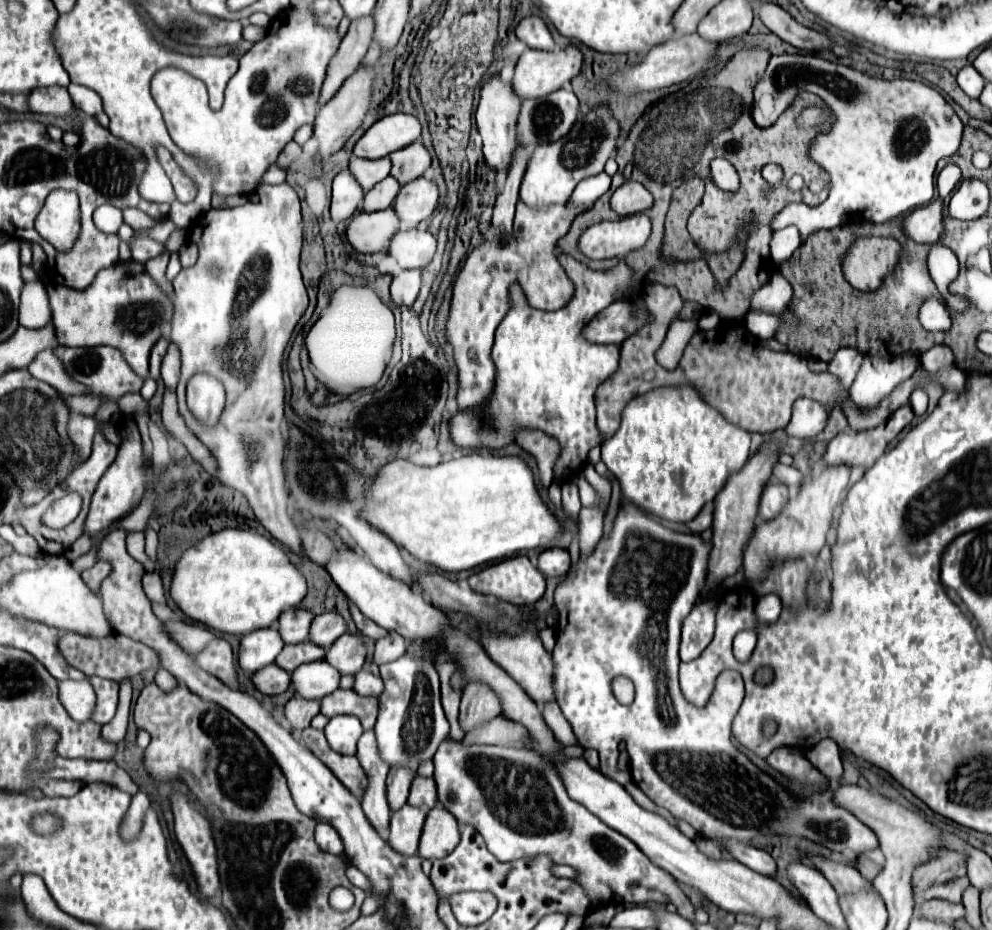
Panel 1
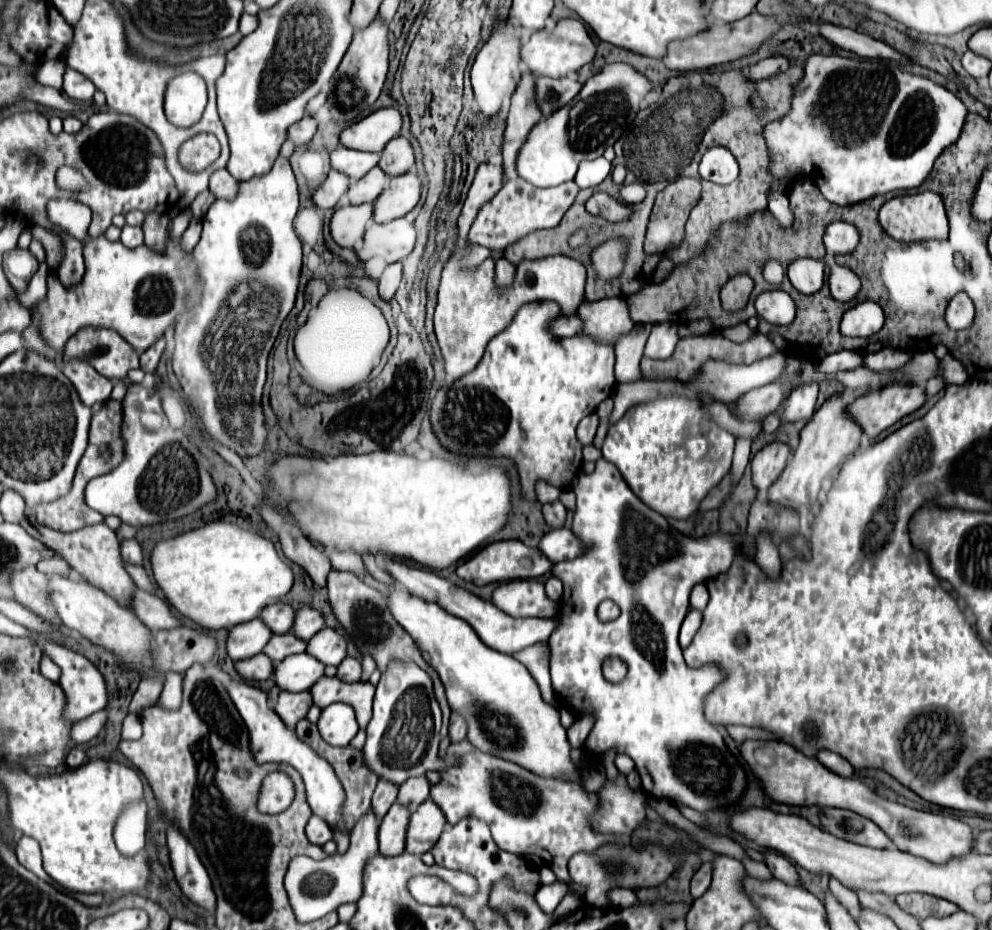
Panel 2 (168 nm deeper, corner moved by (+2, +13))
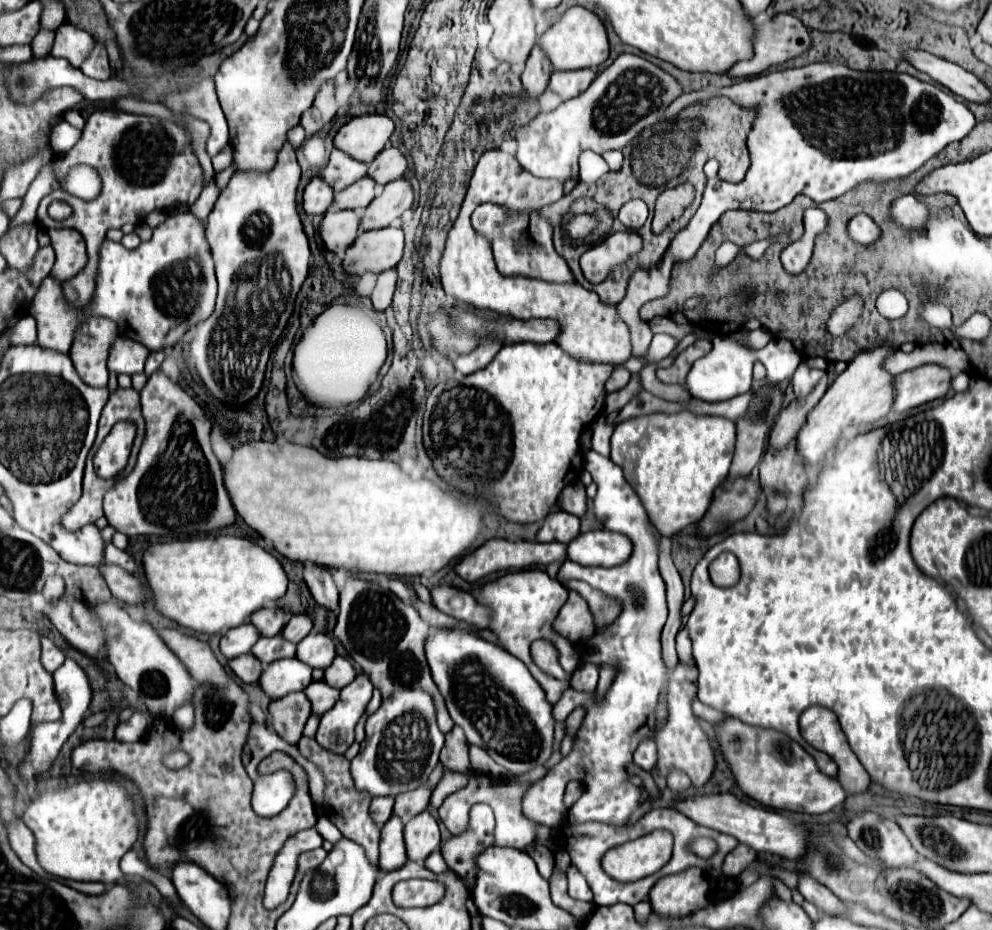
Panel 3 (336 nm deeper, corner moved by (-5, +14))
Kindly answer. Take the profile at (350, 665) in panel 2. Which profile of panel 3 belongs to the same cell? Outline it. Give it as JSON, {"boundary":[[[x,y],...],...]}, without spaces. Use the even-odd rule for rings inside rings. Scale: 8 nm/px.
{"boundary":[[[337,656],[337,658],[333,660],[333,664],[325,670],[323,682],[327,682],[329,686],[341,690],[341,688],[347,686],[349,682],[353,682],[353,678],[355,678],[355,670],[353,670],[351,662],[349,662],[347,658]]]}

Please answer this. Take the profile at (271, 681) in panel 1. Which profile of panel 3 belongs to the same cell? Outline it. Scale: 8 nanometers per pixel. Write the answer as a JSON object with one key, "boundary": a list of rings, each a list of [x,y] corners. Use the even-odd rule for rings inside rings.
{"boundary":[[[245,654],[245,656],[237,656],[237,658],[229,660],[229,668],[245,684],[257,682],[261,676],[261,670],[263,670],[261,662],[253,654]]]}

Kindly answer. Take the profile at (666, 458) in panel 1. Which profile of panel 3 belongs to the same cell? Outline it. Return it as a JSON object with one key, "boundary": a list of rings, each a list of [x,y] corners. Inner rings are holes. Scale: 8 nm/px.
{"boundary":[[[691,412],[677,414],[647,414],[623,420],[615,426],[611,436],[611,460],[623,470],[625,480],[641,498],[649,522],[663,536],[673,536],[689,524],[703,518],[713,498],[715,488],[727,478],[735,450],[735,424],[721,416],[695,416]]]}

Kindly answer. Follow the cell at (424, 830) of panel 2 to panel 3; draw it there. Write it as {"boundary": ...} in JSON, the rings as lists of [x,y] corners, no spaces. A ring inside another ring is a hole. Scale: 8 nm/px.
{"boundary":[[[425,810],[413,820],[409,820],[403,828],[405,836],[405,848],[407,848],[407,858],[423,862],[433,850],[439,848],[439,826],[437,820]]]}

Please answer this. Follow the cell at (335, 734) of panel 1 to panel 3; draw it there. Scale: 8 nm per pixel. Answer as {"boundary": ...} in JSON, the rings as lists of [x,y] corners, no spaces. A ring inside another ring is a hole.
{"boundary":[[[359,674],[351,684],[341,688],[341,696],[335,706],[323,714],[317,728],[317,742],[335,754],[343,754],[353,744],[353,728],[363,716],[367,702],[371,700],[373,684],[367,674]]]}

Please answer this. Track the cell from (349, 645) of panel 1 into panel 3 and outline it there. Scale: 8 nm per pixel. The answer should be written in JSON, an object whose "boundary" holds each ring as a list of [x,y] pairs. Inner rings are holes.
{"boundary":[[[311,632],[297,644],[297,656],[311,668],[327,668],[335,658],[335,642],[319,632]]]}

